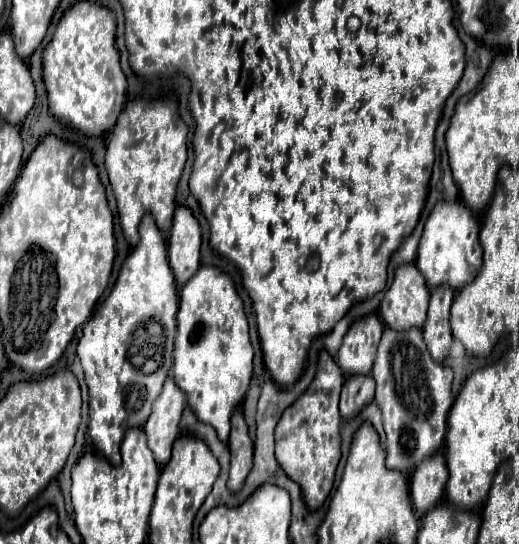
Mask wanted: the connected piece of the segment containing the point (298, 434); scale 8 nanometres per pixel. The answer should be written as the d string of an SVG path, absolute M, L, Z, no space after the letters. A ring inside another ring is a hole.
M322 351L318 357L318 369L312 385L306 393L284 411L282 419L276 425L276 459L284 473L296 481L304 493L304 503L308 511L316 511L326 501L334 473L340 461L340 413L338 401L344 383L344 373L336 361Z

